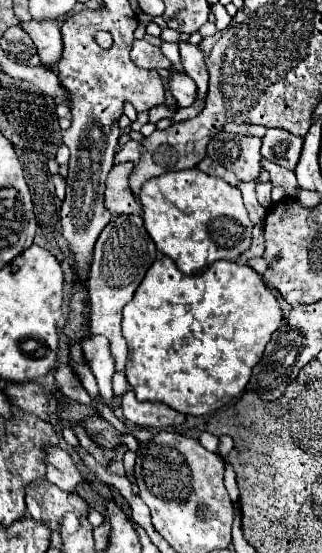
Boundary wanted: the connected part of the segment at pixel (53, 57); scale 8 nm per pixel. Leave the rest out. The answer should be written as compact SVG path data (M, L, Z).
M28 21L28 23L20 23L20 27L32 37L40 61L46 63L58 63L60 55L62 55L62 33L60 33L60 25L56 21Z

